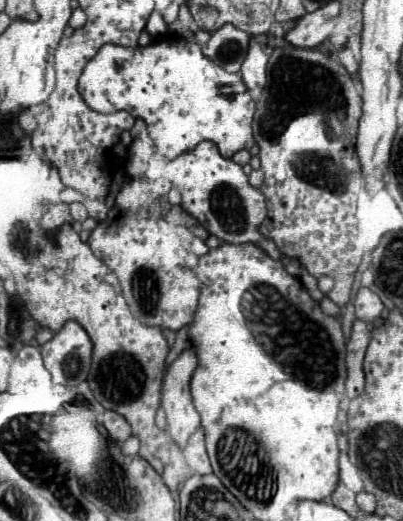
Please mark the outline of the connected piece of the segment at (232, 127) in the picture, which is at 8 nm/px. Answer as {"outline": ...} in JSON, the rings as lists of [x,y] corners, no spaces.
{"outline":[[[156,41],[148,47],[120,47],[104,45],[94,59],[84,67],[78,83],[80,95],[90,109],[98,113],[128,111],[132,117],[140,117],[156,145],[156,153],[168,161],[174,157],[196,149],[202,141],[214,141],[222,157],[232,157],[240,149],[250,149],[254,145],[252,137],[252,117],[254,101],[240,77],[240,73],[228,73],[214,65],[202,51],[198,43],[186,41]]]}

